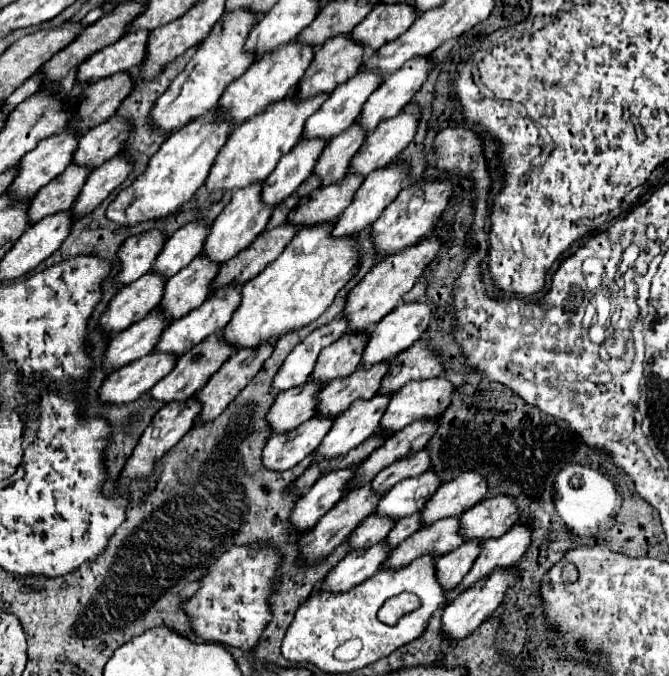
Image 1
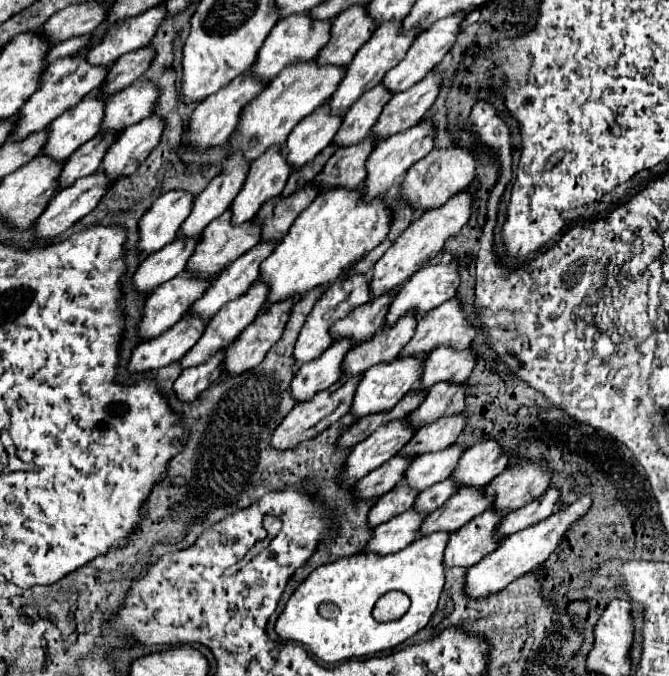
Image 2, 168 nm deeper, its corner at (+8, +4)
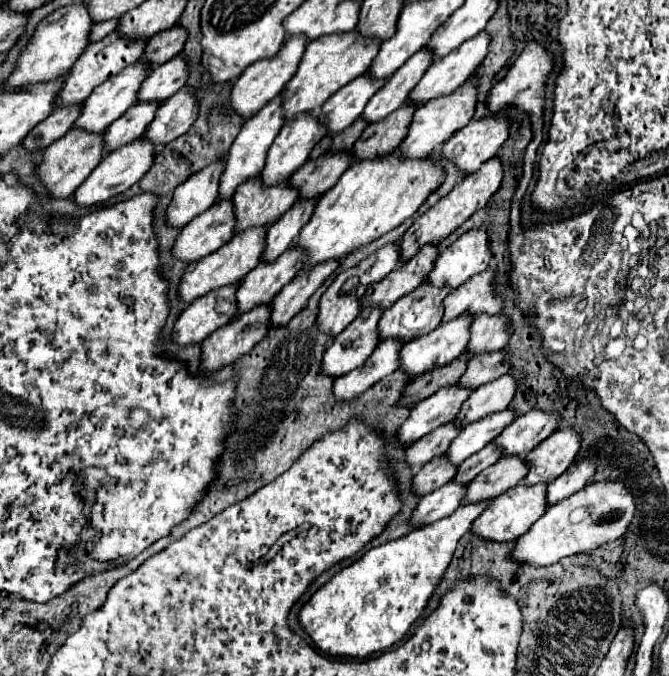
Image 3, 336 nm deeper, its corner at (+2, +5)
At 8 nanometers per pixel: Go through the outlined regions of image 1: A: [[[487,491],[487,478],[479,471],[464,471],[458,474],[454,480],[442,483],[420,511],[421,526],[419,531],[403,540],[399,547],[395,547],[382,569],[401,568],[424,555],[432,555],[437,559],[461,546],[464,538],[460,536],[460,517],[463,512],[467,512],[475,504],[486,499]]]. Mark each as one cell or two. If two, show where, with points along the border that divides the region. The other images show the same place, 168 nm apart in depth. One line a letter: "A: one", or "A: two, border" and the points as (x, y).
A: two, border (459, 517), (451, 515), (448, 518), (437, 519), (427, 526), (421, 526)

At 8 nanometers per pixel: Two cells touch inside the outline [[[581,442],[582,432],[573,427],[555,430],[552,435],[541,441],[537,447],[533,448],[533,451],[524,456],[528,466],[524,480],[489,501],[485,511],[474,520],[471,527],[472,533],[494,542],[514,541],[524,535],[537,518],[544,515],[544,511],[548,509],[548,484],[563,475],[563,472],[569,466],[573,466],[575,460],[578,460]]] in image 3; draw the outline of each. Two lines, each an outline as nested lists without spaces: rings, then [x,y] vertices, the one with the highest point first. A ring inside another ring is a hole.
[[[573,427],[555,430],[528,455],[524,456],[528,466],[527,485],[550,483],[557,479],[569,466],[578,460],[582,442],[582,432]]]
[[[521,480],[519,484],[514,485],[511,489],[505,491],[505,493],[489,501],[489,505],[485,508],[485,511],[474,520],[471,527],[472,533],[494,542],[517,540],[517,538],[524,535],[531,525],[535,523],[537,518],[544,515],[544,511],[548,509],[547,491],[548,483],[542,482],[527,485],[525,480]]]

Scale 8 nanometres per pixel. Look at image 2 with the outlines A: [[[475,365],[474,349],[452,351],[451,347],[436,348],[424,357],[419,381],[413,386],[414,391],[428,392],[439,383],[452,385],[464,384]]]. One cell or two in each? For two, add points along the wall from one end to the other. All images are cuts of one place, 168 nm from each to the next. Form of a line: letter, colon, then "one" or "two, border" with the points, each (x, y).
A: one

